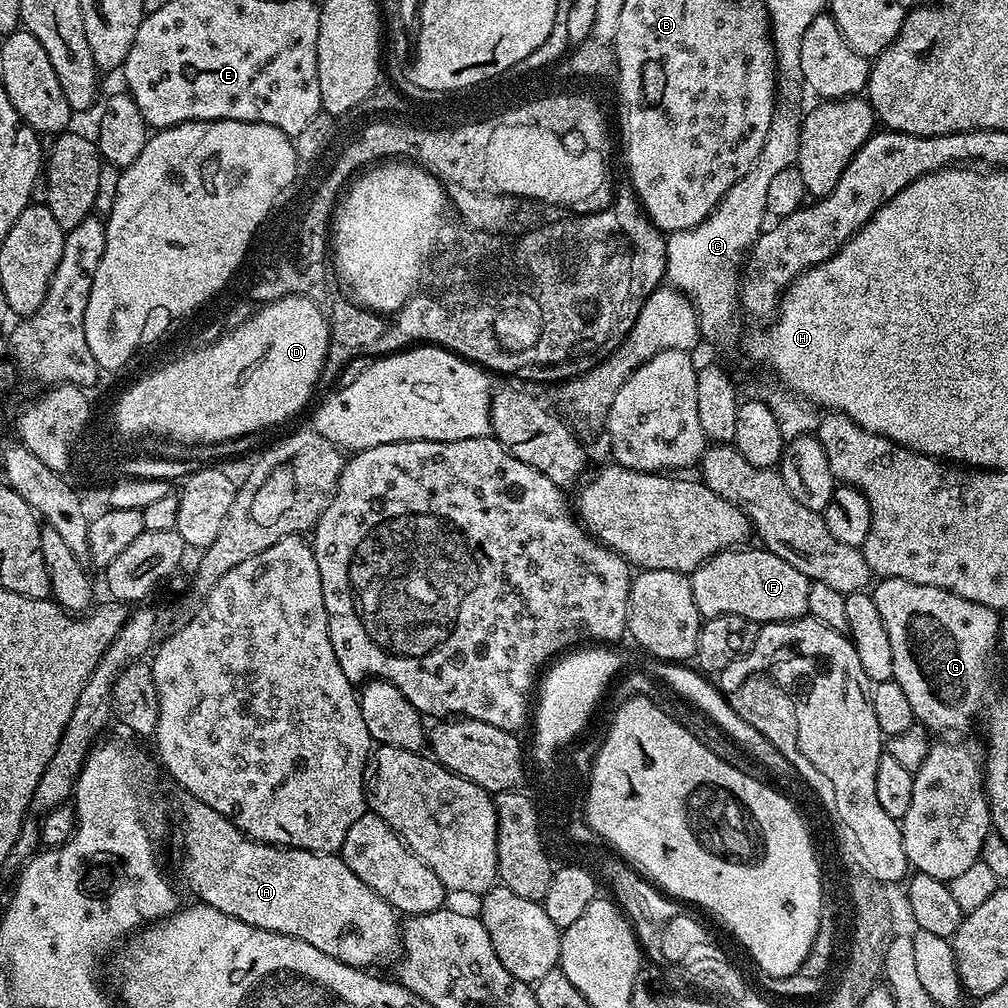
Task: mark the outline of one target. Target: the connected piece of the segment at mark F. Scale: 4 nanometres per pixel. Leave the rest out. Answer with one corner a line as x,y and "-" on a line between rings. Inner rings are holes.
737,546
717,552
691,573
692,593
701,617
721,616
729,612
750,618
757,624
780,624
783,620
799,620
808,616
812,581
802,570
794,570
790,562
782,562
778,554
763,546

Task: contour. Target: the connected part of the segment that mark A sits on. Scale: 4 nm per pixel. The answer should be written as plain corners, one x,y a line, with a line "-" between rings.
189,795
183,799
180,804
180,876
199,903
214,906
214,910
222,910
222,914
230,914
230,918
238,918
250,926
310,942
310,946
322,950
322,954
330,954
330,958
355,968
368,970
373,967
371,964
380,964
397,955
401,947
401,917
396,909
378,898
339,855
280,848
277,844
252,840
241,828
218,814
214,806
206,806
206,802

